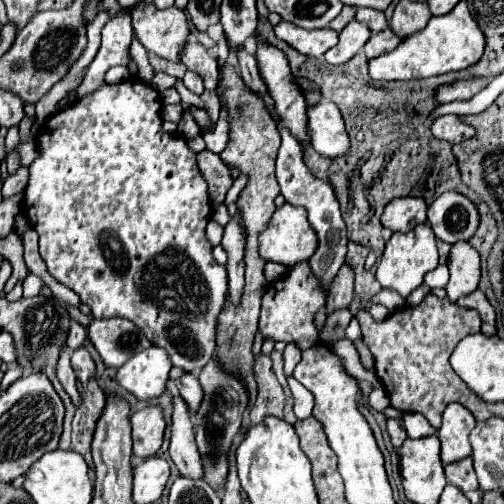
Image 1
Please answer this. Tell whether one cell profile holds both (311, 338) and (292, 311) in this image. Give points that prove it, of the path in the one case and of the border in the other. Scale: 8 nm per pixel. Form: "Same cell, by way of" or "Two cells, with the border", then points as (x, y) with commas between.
Same cell, by way of (300, 331)

